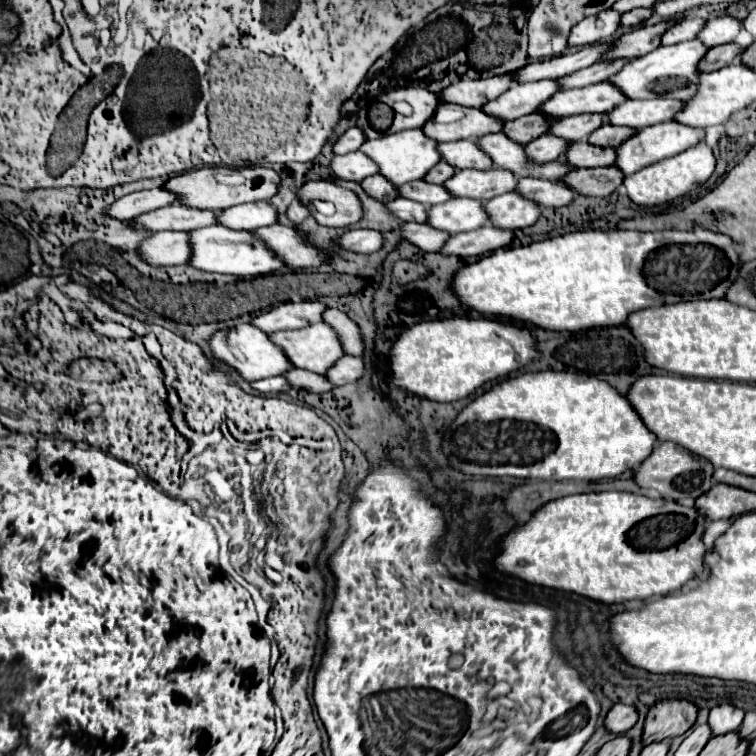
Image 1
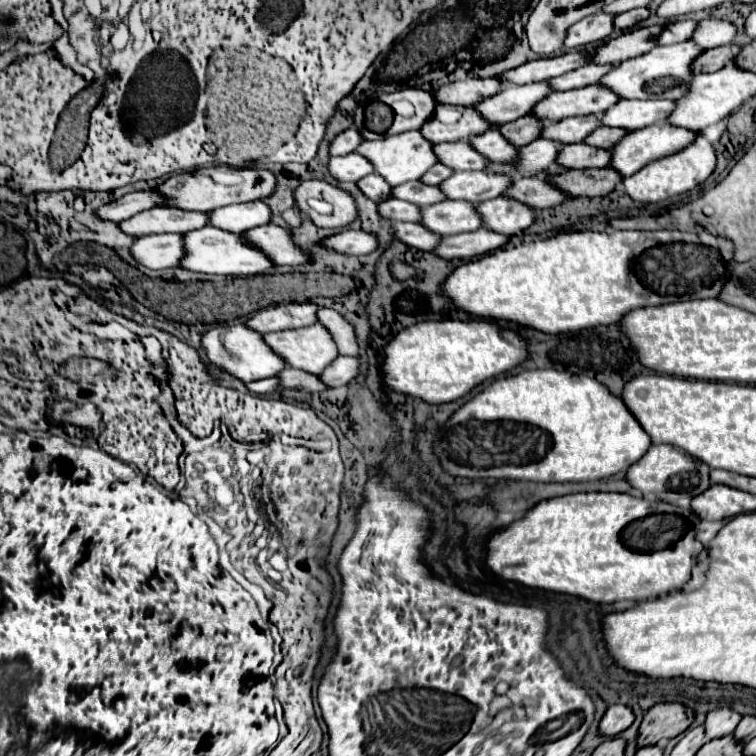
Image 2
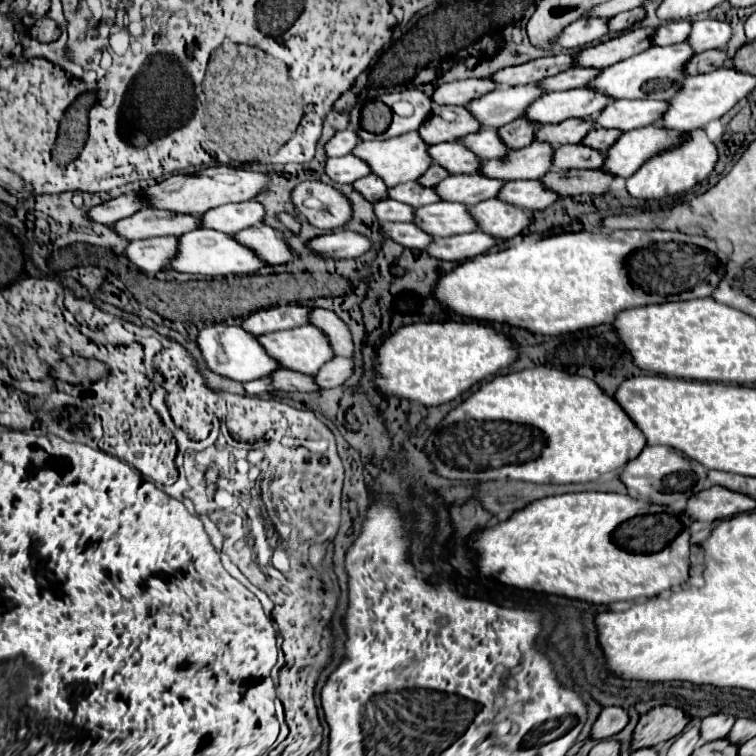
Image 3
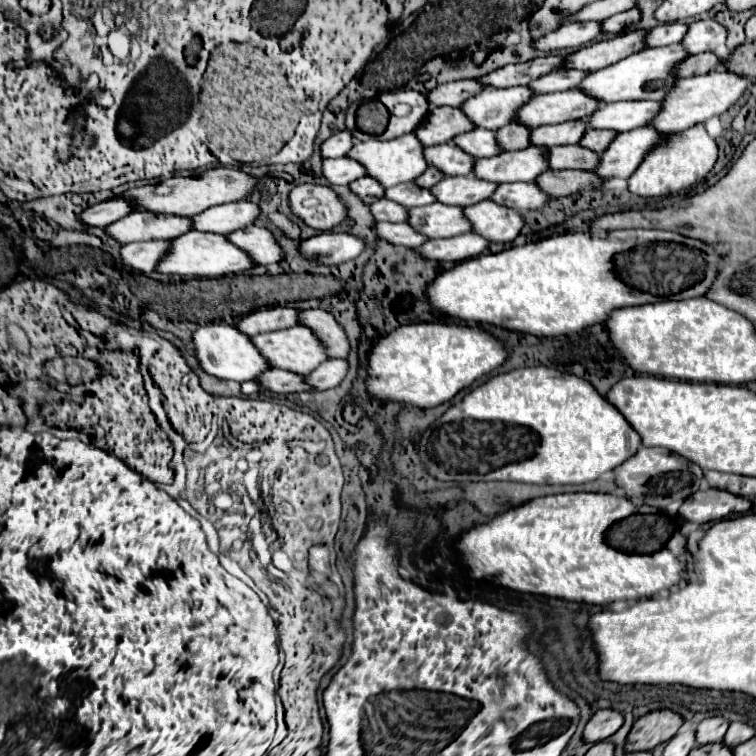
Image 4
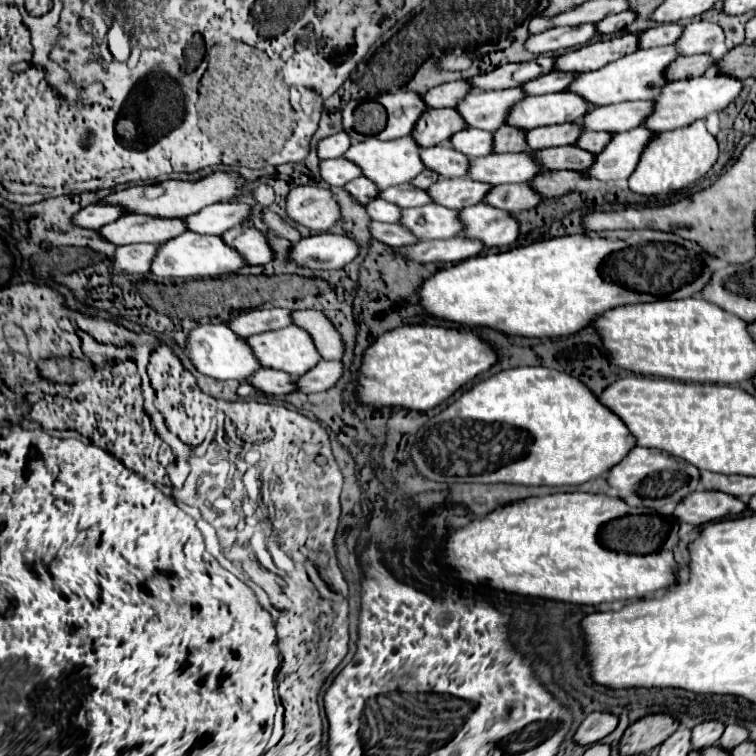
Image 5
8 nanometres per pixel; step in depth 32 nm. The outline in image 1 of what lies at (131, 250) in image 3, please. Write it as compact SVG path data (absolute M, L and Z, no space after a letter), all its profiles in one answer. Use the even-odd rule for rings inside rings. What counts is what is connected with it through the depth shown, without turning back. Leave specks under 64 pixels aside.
M156 232L140 244L140 254L148 264L188 264L188 256L192 254L188 236L188 232Z

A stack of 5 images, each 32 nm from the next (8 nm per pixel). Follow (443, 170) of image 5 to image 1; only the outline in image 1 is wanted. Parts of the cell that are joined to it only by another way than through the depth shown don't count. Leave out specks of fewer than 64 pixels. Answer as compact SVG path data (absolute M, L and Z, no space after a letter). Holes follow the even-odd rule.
M476 140L446 142L446 144L440 144L438 150L440 150L442 158L458 170L464 170L464 168L488 170L494 166L492 158L476 144Z

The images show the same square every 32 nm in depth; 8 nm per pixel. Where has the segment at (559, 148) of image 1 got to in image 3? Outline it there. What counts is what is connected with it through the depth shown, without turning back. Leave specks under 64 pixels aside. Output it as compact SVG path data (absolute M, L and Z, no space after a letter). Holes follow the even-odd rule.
M534 140L530 146L510 152L504 160L484 160L480 172L502 180L534 180L552 168L552 144Z

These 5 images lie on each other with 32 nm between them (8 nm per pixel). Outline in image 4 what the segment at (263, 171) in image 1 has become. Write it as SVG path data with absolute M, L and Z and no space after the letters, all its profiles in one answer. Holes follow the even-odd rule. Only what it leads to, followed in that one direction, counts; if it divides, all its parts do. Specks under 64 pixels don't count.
M210 168L198 178L184 178L184 176L172 176L164 182L152 184L152 186L140 186L134 188L126 194L119 195L122 198L132 198L136 208L144 208L150 212L160 212L160 214L176 214L176 216L196 216L212 206L218 204L228 204L228 202L240 202L246 200L252 192L256 192L260 184L260 178L246 174L236 168Z

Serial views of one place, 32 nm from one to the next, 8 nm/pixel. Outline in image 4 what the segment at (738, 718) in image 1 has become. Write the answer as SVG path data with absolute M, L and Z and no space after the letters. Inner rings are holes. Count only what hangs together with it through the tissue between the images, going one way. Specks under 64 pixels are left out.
M712 716L700 722L698 730L696 730L696 740L700 740L700 744L712 744L712 742L720 742L724 738L724 732L728 730L730 720L722 718L722 716Z

